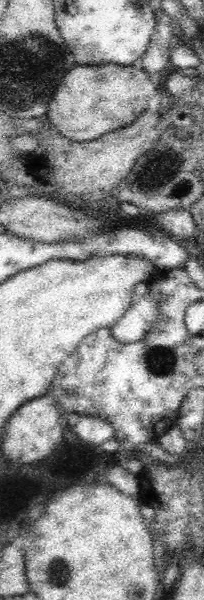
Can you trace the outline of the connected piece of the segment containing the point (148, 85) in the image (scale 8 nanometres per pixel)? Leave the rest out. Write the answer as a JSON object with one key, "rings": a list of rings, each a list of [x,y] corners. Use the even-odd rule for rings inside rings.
{"rings":[[[77,64],[65,74],[61,86],[55,90],[51,102],[57,106],[49,106],[49,110],[46,110],[48,120],[61,136],[75,142],[87,142],[117,128],[129,126],[147,108],[149,99],[157,92],[159,85],[159,79],[134,65]]]}

